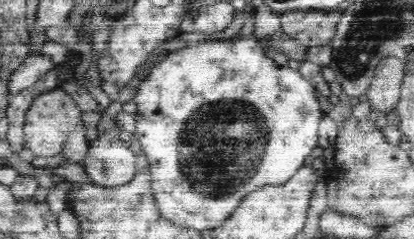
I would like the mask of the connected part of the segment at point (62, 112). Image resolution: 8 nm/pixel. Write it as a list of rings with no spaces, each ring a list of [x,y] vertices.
[[[60,86],[36,97],[28,108],[23,129],[27,145],[36,155],[36,158],[61,153],[66,139],[72,136],[81,116],[82,112],[79,107],[72,101],[68,92]]]

